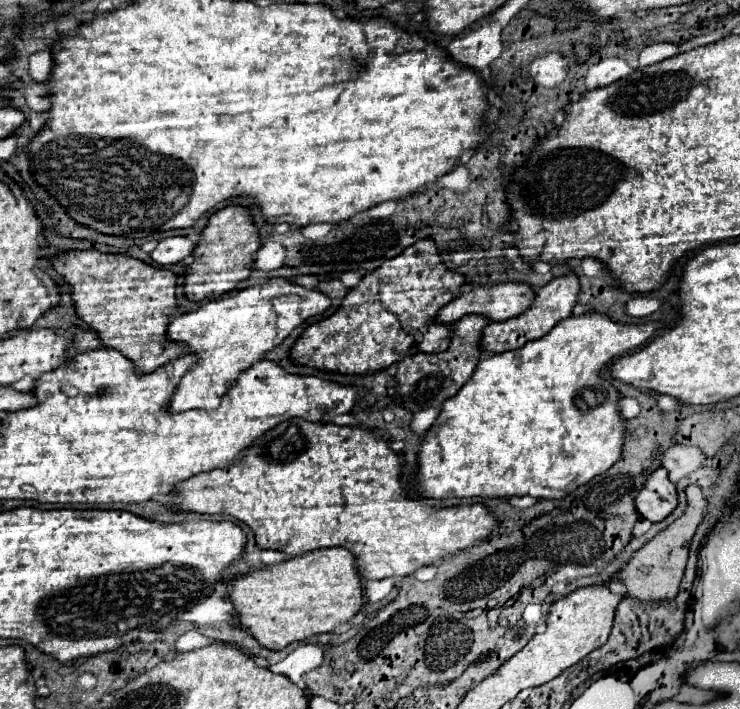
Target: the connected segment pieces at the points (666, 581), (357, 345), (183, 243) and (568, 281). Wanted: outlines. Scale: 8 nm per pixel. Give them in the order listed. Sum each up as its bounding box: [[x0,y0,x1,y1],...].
[[622,486,708,600],[290,240,464,376],[150,236,194,266],[480,272,580,354]]

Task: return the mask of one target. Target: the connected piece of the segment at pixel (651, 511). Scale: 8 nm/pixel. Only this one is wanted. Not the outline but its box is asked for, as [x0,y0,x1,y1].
[634,468,676,522]

